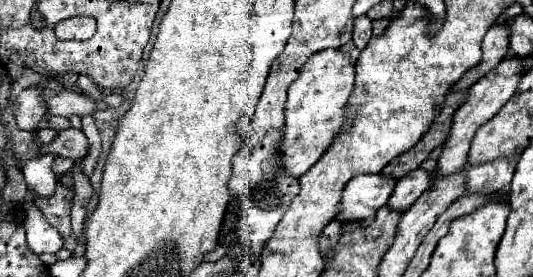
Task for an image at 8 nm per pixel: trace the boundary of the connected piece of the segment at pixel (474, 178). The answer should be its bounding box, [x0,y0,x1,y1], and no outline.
[467,159,517,191]

